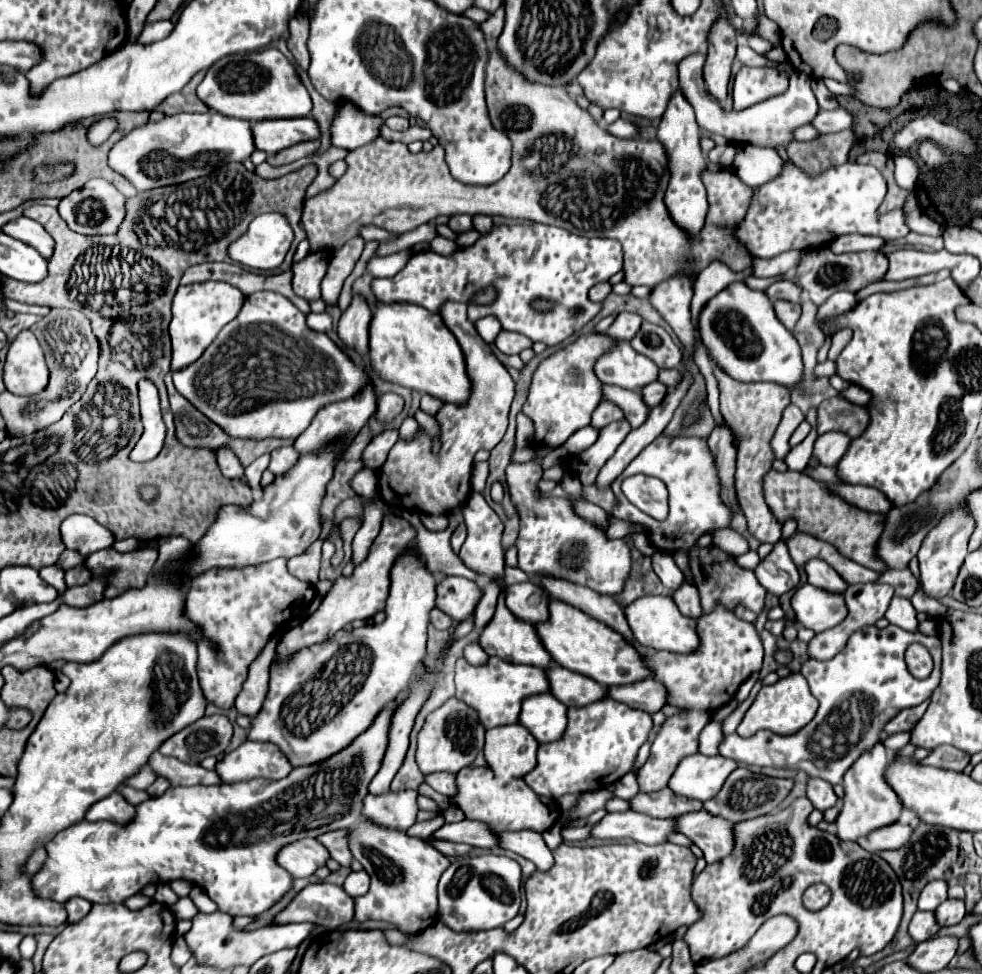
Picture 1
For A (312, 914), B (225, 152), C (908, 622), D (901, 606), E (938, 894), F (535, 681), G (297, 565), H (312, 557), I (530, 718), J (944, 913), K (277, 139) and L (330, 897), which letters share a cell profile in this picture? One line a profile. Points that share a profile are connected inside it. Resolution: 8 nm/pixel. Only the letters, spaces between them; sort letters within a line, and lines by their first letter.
A L
B
C D
E
F
G H
I
J
K

